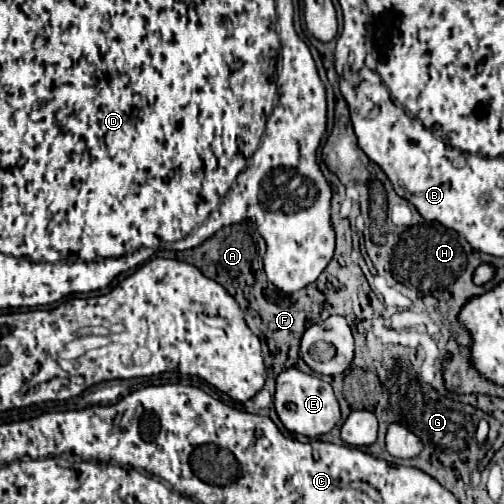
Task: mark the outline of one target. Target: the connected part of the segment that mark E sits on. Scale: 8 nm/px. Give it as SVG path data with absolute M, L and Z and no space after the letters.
M285 370L277 376L275 410L277 410L277 416L281 418L283 426L289 432L297 432L297 434L303 434L309 438L329 432L341 420L339 404L333 394L331 384L319 380L313 374L305 374L301 370Z

